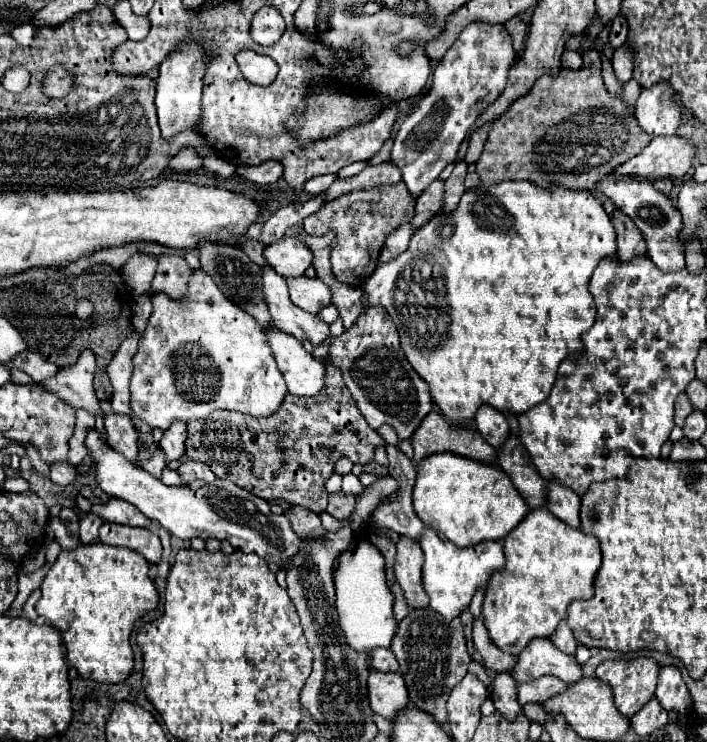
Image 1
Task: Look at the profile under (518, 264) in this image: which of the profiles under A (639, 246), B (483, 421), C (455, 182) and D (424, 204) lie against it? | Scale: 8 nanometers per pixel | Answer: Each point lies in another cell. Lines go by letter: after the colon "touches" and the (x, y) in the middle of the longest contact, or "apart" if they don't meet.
A: touches (615, 236)
B: touches (489, 406)
C: touches (457, 205)
D: touches (426, 222)

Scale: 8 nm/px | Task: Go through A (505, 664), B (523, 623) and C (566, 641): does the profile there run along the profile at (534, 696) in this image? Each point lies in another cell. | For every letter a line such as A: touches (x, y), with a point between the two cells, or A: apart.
A: apart
B: apart
C: apart

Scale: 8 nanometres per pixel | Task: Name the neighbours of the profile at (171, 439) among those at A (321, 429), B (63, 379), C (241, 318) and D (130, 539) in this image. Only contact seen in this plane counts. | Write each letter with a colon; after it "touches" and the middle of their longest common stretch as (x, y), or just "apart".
A: touches (185, 439)
B: apart
C: touches (175, 422)
D: apart

